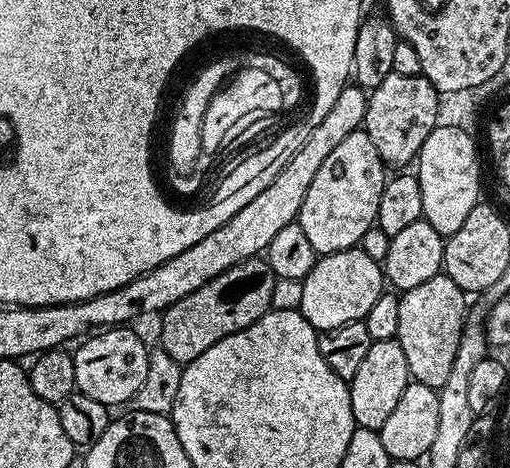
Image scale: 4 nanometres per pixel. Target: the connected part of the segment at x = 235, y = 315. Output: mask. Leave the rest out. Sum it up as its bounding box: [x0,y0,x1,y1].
[160,255,277,367]

